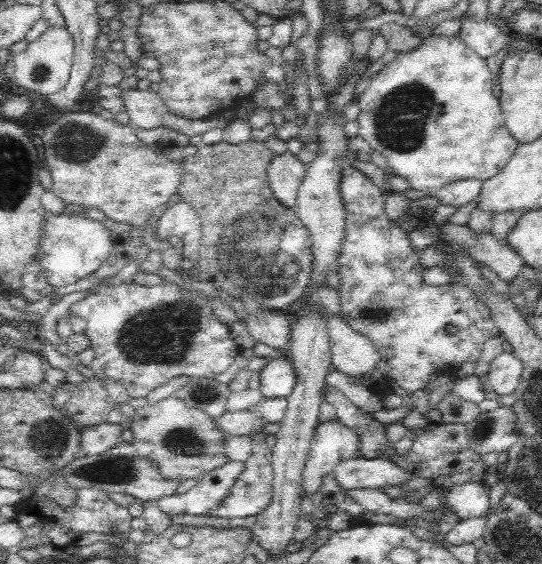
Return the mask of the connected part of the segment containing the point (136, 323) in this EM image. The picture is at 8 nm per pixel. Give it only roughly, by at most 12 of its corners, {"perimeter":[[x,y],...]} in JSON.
{"perimeter":[[201,226],[174,271],[115,280],[71,305],[102,382],[146,397],[176,375],[215,378],[242,350],[195,279]]}

